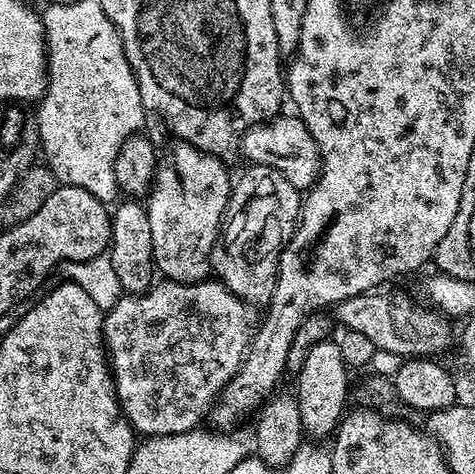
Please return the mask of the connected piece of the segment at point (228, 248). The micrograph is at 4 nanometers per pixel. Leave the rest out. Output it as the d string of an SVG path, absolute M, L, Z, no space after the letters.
M255 164L249 165L247 167L249 170L245 172L244 175L239 179L235 179L234 185L232 187L232 198L238 200L238 198L248 198L240 207L233 209L231 211L230 217L223 223L222 233L218 239L218 245L212 252L212 269L214 271L215 277L219 281L224 283L224 286L234 297L241 298L244 305L249 308L255 308L255 306L260 306L260 308L267 307L268 303L272 300L272 293L276 287L276 273L280 270L280 253L283 252L285 246L292 239L292 233L296 231L296 224L300 221L300 212L302 209L302 194L294 188L294 184L290 184L290 180L286 180L286 176L282 176L282 172L278 172L274 168L266 168L265 166L258 166Z

